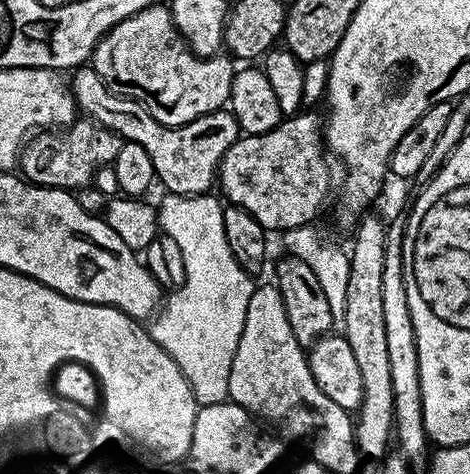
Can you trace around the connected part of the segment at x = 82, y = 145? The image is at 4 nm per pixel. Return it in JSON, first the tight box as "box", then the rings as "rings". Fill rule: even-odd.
{"box":[18,119,124,191],"rings":[[[77,119],[67,127],[55,131],[40,131],[27,138],[18,157],[23,176],[33,185],[46,185],[50,189],[77,191],[83,185],[93,184],[96,172],[111,166],[124,141],[114,131],[102,127],[97,121]]]}

